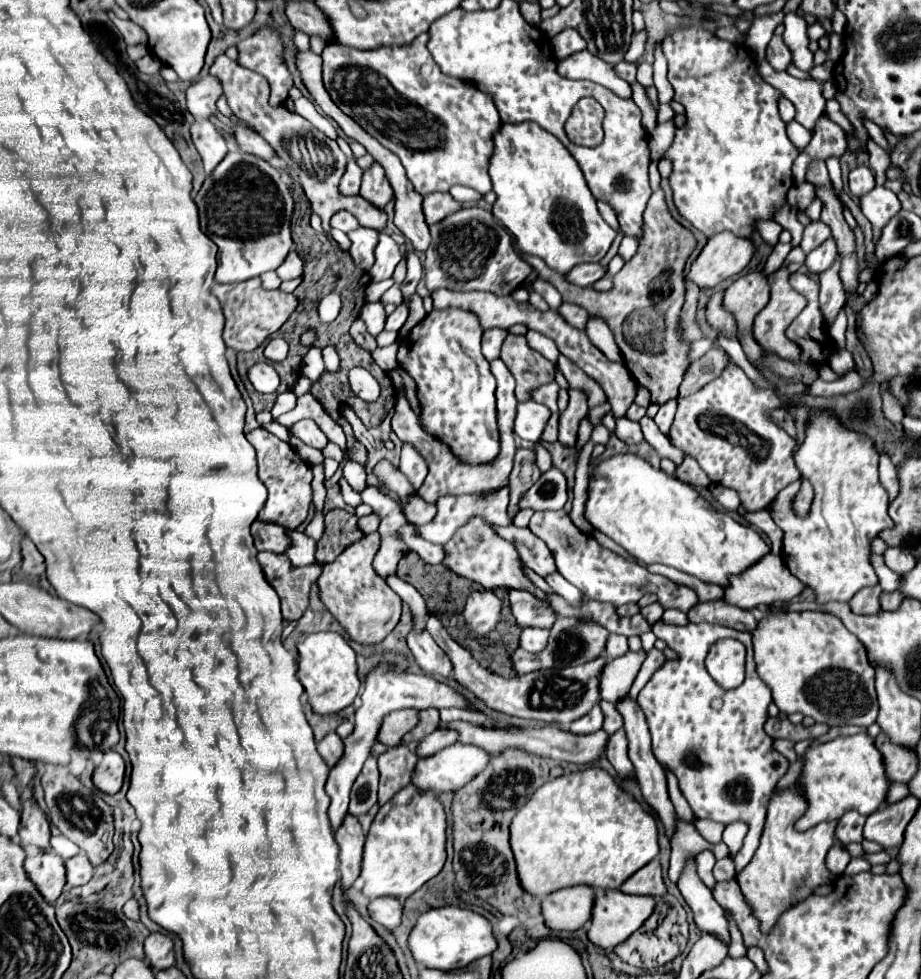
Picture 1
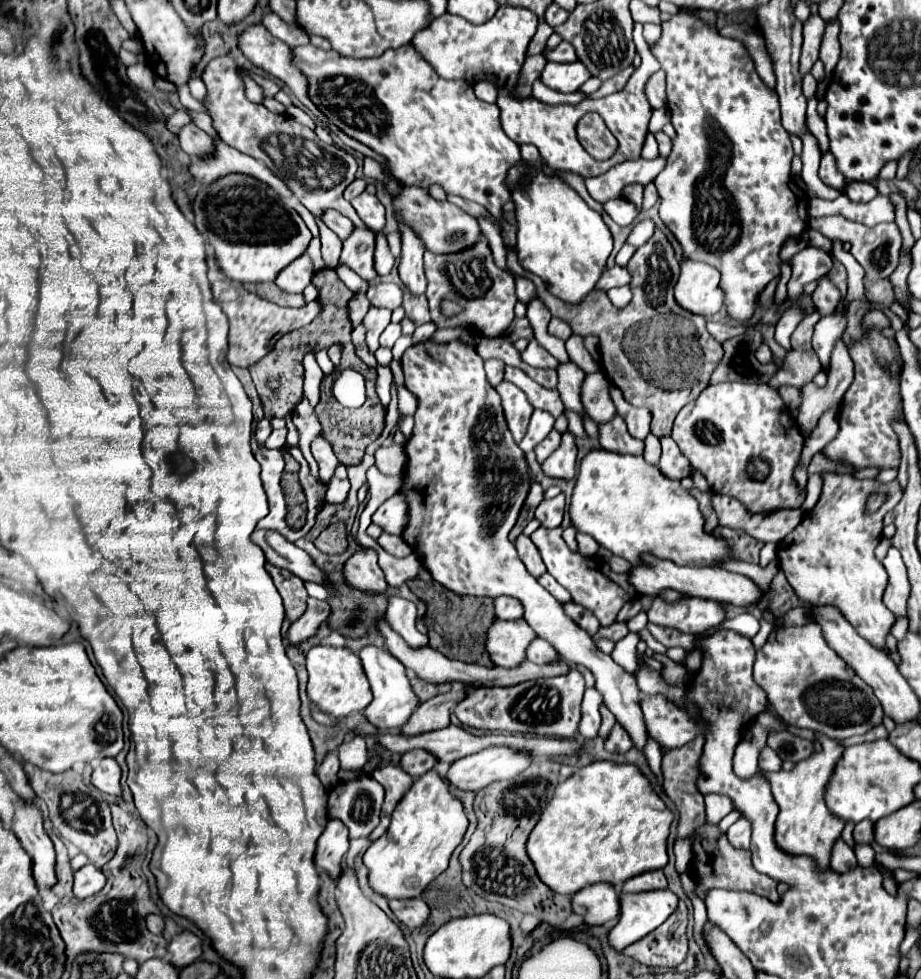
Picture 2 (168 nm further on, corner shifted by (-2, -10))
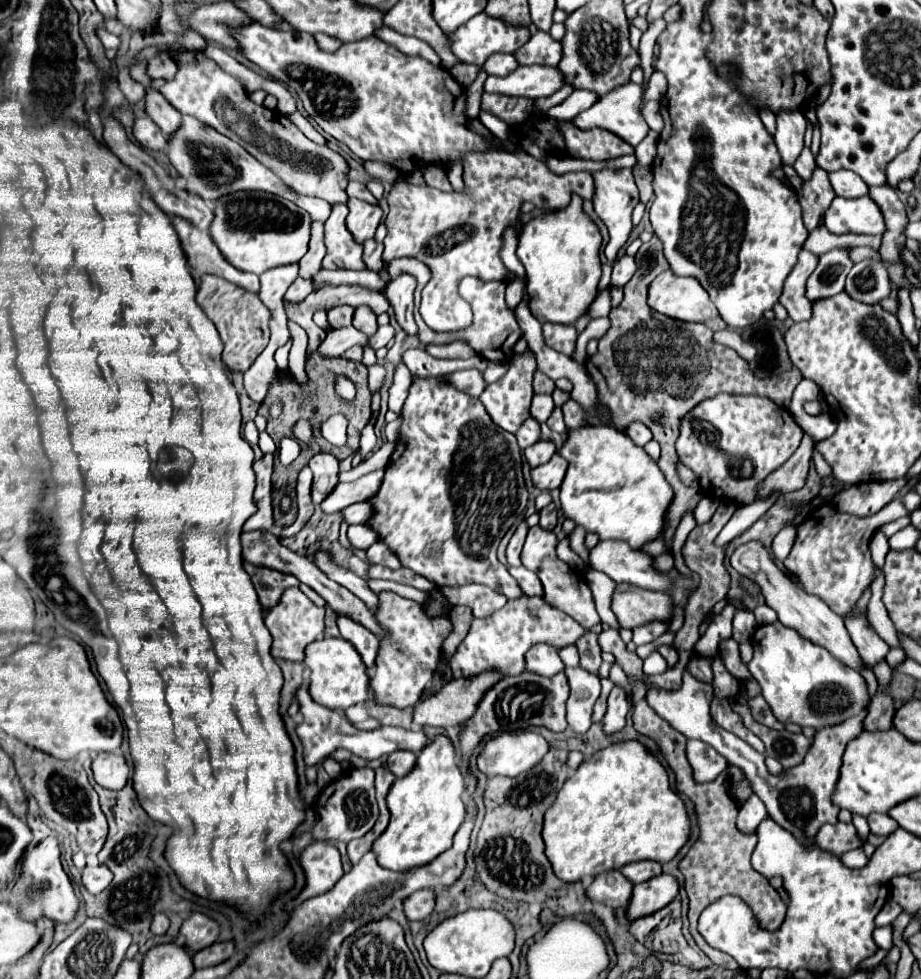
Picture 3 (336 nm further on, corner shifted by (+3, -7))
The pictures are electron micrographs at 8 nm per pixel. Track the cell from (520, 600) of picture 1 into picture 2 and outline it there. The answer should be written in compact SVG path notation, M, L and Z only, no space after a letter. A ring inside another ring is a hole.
M496 596L492 598L492 602L494 602L494 616L500 620L516 620L522 616L522 604L514 598Z

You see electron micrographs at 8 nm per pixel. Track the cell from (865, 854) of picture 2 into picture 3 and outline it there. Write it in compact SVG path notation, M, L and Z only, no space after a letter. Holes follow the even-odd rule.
M852 815L852 823L855 831L857 831L857 835L859 835L861 839L867 839L870 833L867 818L860 815Z

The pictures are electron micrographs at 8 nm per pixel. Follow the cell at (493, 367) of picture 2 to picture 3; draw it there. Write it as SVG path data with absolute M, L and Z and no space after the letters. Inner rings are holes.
M465 369L465 371L451 373L447 377L449 377L449 381L453 381L453 385L457 385L459 389L465 389L465 393L481 395L487 387L487 383L483 379L483 371L479 371L479 369Z

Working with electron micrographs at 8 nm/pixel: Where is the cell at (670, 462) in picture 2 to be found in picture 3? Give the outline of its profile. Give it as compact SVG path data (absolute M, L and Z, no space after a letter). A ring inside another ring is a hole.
M681 461L677 463L677 475L679 475L679 479L681 479L681 483L685 483L687 487L689 485L693 485L695 481L697 481L697 475L689 469L689 467L685 467Z

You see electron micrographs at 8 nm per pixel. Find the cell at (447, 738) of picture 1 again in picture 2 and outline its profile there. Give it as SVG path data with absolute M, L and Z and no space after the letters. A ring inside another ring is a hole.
M410 750L402 754L402 760L400 760L400 768L408 772L412 778L420 778L434 766L436 766L436 758L426 750Z

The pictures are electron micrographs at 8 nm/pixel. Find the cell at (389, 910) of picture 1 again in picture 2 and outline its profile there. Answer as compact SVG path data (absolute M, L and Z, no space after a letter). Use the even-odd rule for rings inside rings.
M408 898L408 900L390 900L390 908L396 914L396 918L406 926L406 928L418 928L422 926L428 916L430 908L422 898Z

